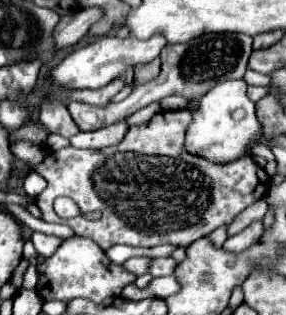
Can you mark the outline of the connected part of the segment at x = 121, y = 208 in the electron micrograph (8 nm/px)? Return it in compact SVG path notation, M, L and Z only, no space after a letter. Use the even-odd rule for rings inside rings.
M187 109L159 111L147 123L129 127L127 135L119 145L105 147L99 151L81 151L71 145L59 151L45 149L43 163L35 167L35 171L41 177L45 177L49 183L45 193L37 197L37 205L43 213L43 221L69 225L75 231L75 235L93 239L95 243L99 243L99 247L103 247L103 251L107 251L117 243L125 243L133 247L155 247L165 243L175 247L187 247L195 239L207 237L207 233L217 229L217 225L231 223L235 215L266 195L270 177L251 157L243 157L229 165L213 165L201 157L189 155L185 149L181 149L183 135L189 121L191 115ZM61 195L69 195L71 199L75 199L81 211L77 217L73 219L57 217L57 213L53 211L53 201ZM197 195L203 199L203 203L197 203ZM87 211L101 211L101 219L87 221L83 217Z

